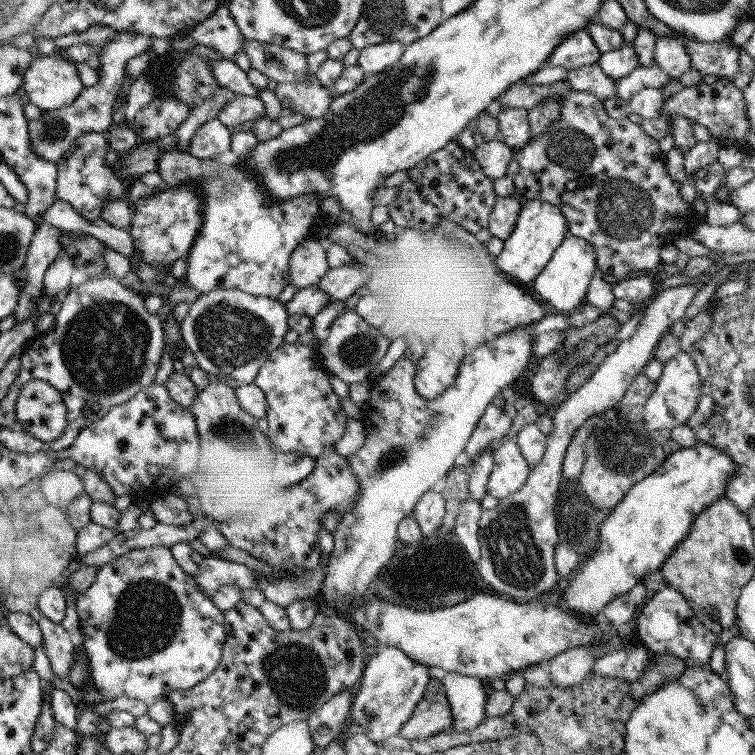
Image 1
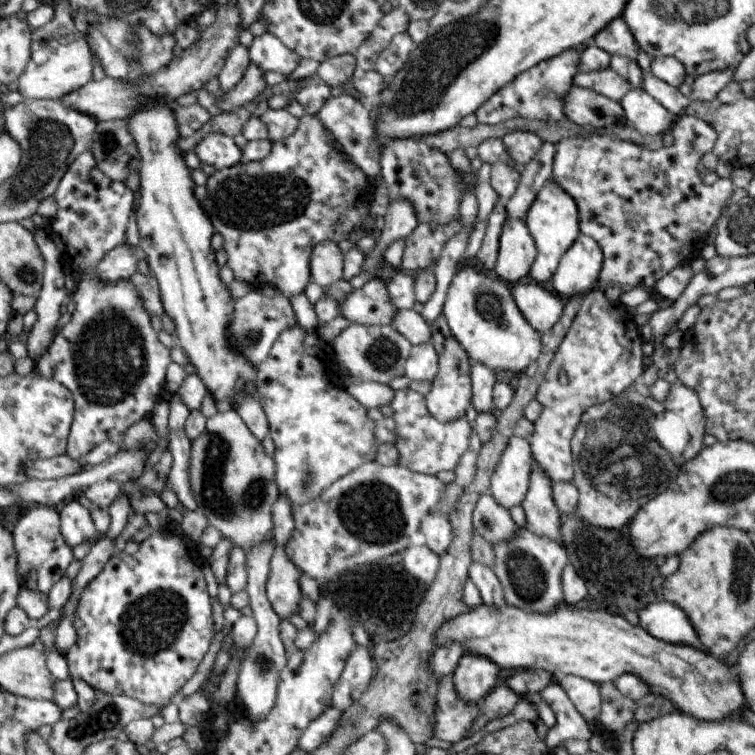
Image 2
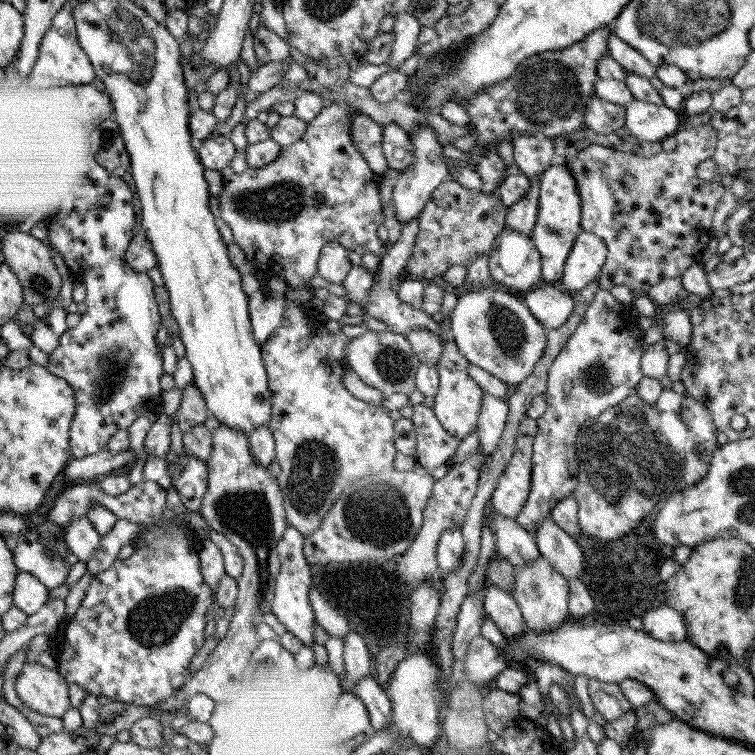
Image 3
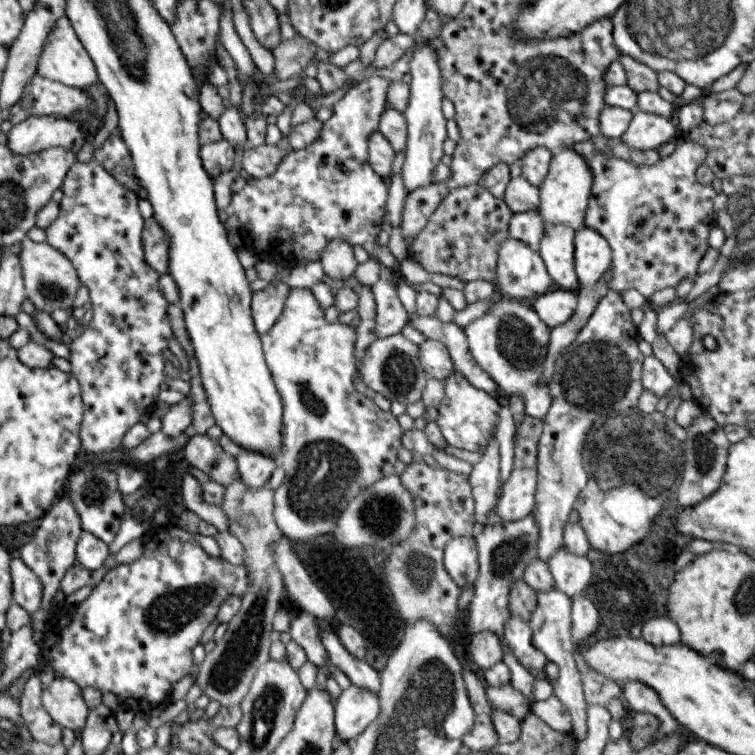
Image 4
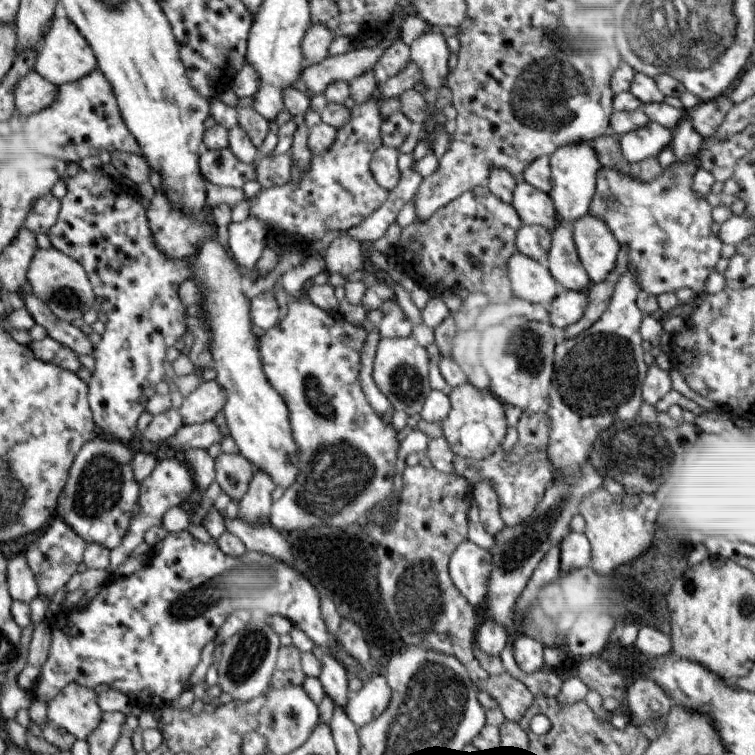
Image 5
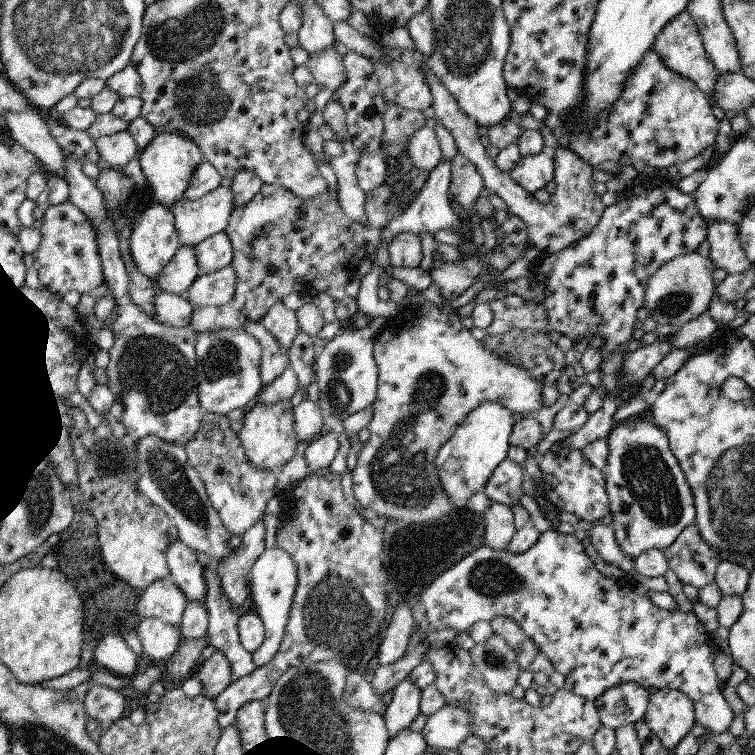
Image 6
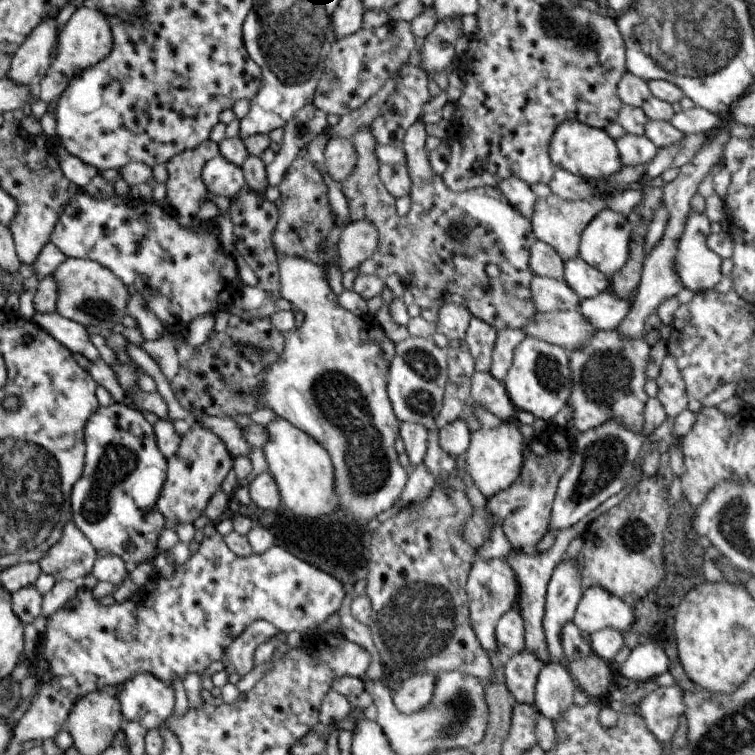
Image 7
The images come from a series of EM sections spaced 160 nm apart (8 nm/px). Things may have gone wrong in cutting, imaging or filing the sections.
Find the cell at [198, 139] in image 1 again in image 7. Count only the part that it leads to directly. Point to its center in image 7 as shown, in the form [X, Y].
[221, 177]

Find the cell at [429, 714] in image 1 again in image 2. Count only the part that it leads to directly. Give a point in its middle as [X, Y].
[455, 719]

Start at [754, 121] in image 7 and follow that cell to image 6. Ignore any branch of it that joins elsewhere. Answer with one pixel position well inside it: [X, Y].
[2, 97]

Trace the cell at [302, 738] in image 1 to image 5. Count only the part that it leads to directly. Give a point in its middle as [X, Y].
[365, 706]

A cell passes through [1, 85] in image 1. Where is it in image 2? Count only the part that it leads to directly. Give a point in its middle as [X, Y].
[4, 51]

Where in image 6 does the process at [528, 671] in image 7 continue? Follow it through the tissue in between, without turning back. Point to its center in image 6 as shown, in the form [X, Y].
[222, 633]

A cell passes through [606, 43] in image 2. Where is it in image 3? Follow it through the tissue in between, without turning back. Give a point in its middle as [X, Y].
[632, 61]

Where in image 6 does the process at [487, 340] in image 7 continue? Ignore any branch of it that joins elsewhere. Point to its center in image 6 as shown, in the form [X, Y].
[279, 321]

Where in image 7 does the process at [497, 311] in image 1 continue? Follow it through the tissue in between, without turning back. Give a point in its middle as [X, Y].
[605, 312]

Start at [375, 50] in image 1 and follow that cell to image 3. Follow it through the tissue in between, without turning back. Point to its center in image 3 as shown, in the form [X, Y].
[406, 31]

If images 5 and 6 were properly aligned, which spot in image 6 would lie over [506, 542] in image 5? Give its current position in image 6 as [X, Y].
[248, 542]

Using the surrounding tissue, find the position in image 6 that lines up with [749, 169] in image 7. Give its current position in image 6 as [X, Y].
[5, 169]

